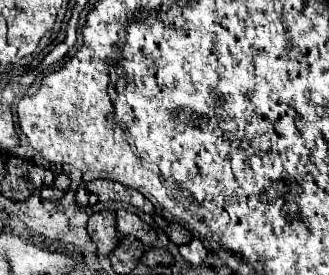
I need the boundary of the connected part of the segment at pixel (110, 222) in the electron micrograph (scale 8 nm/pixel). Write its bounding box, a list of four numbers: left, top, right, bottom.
[87,211,119,255]

